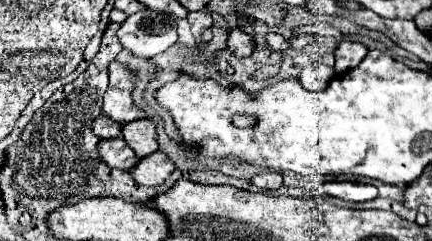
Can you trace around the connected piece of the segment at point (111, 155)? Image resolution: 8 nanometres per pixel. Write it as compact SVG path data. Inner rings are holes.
M103 139L97 147L99 157L103 159L103 163L111 169L123 169L129 171L135 167L135 163L139 161L139 157L127 147L127 143L123 139Z

